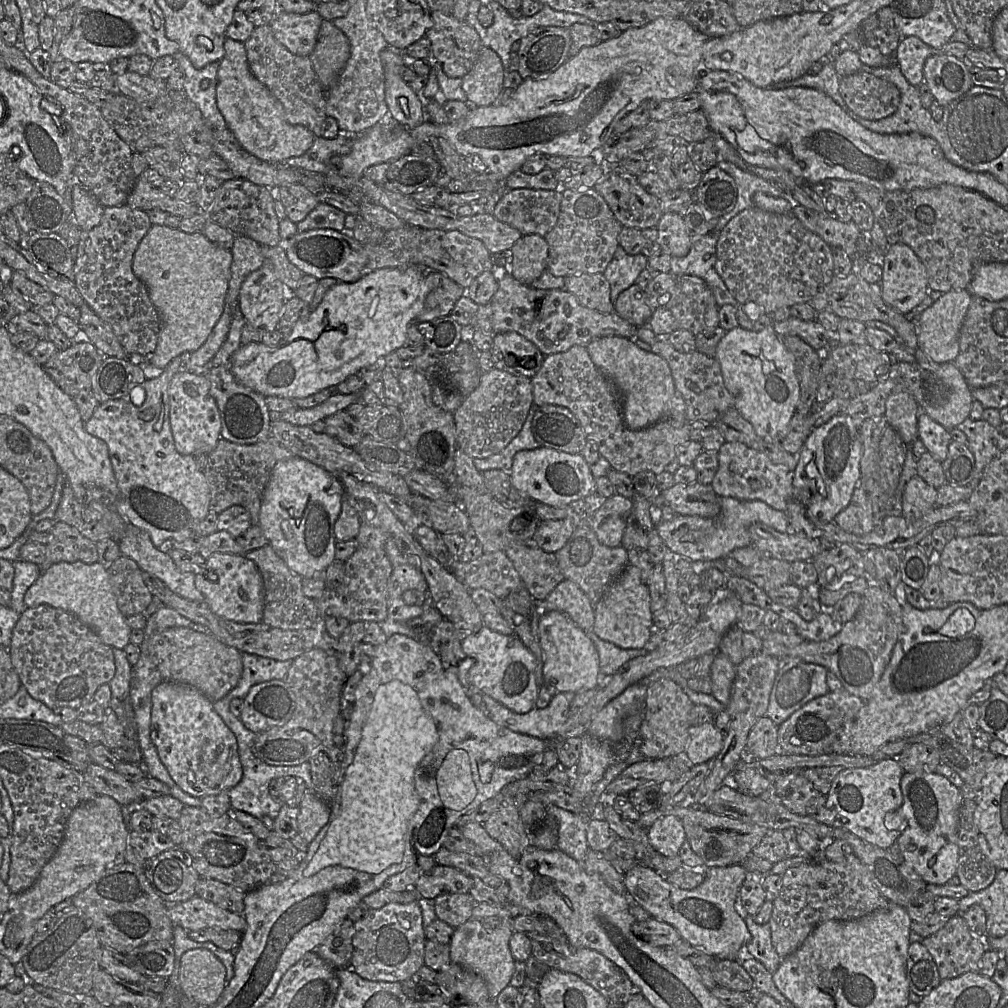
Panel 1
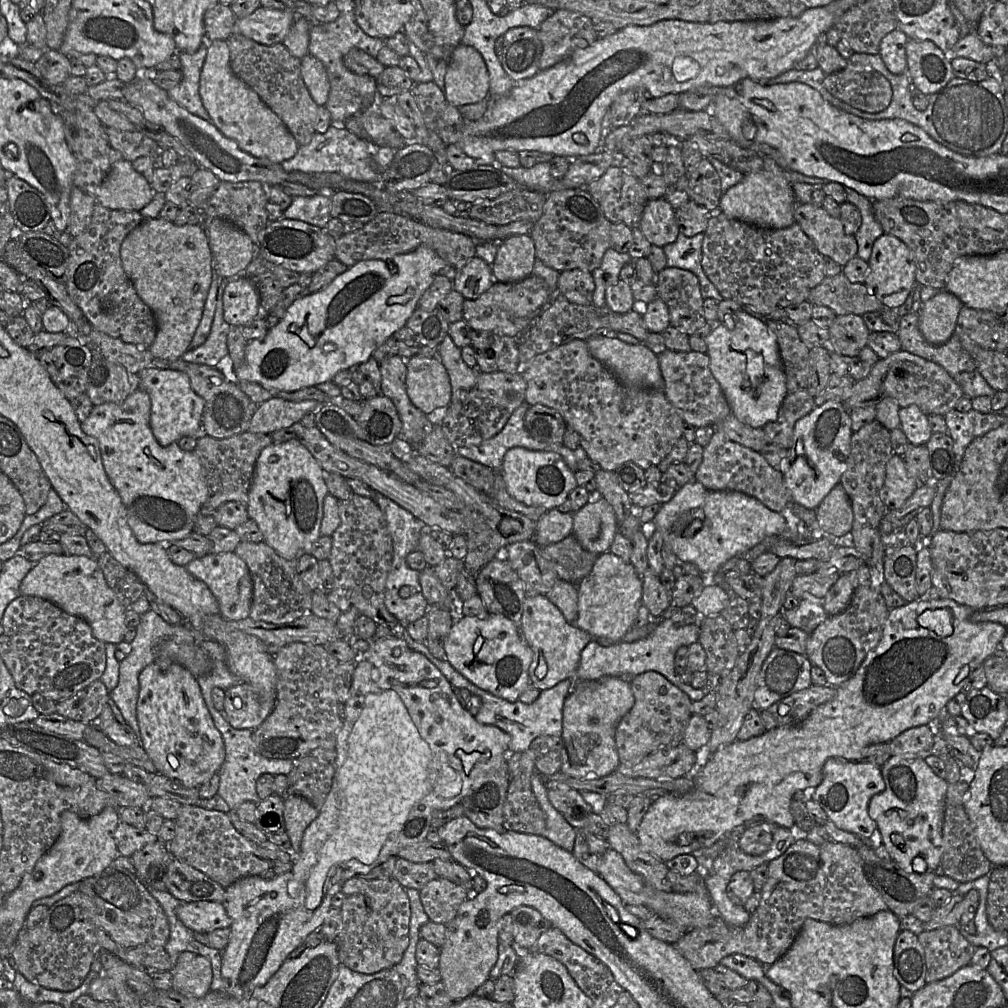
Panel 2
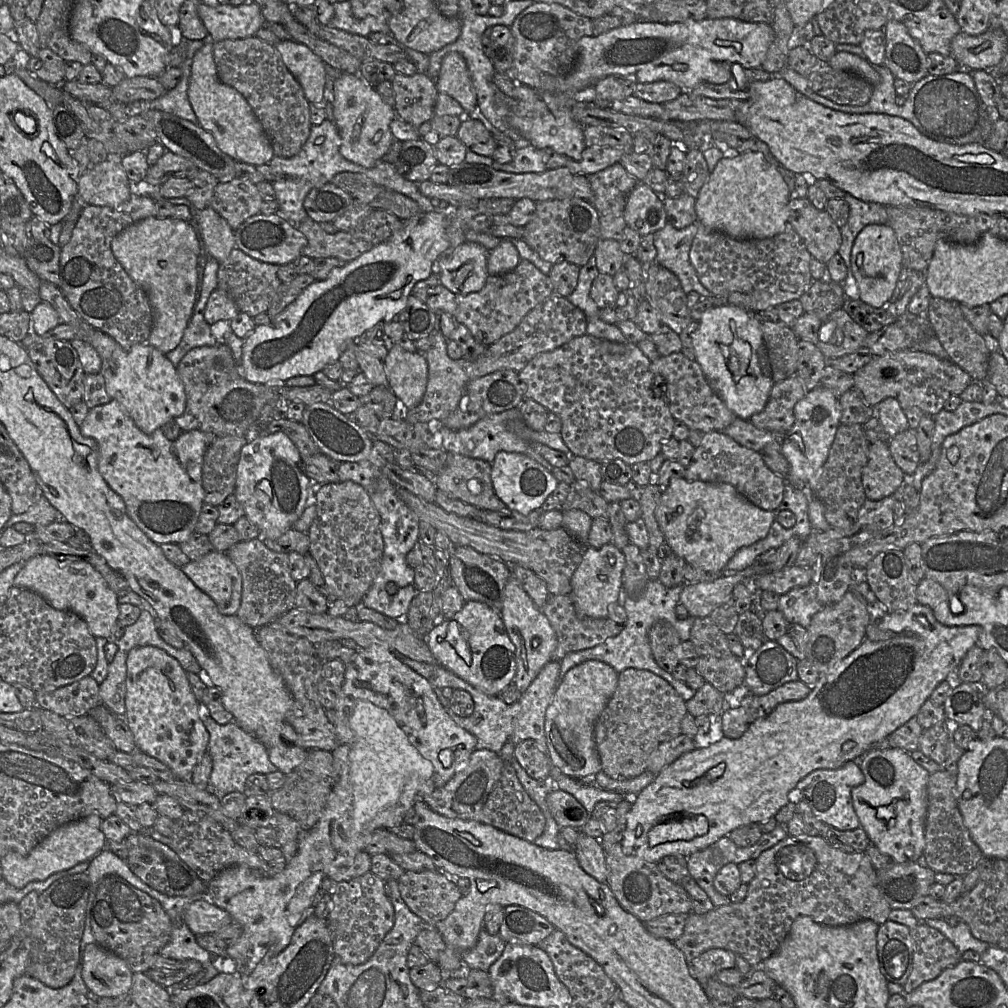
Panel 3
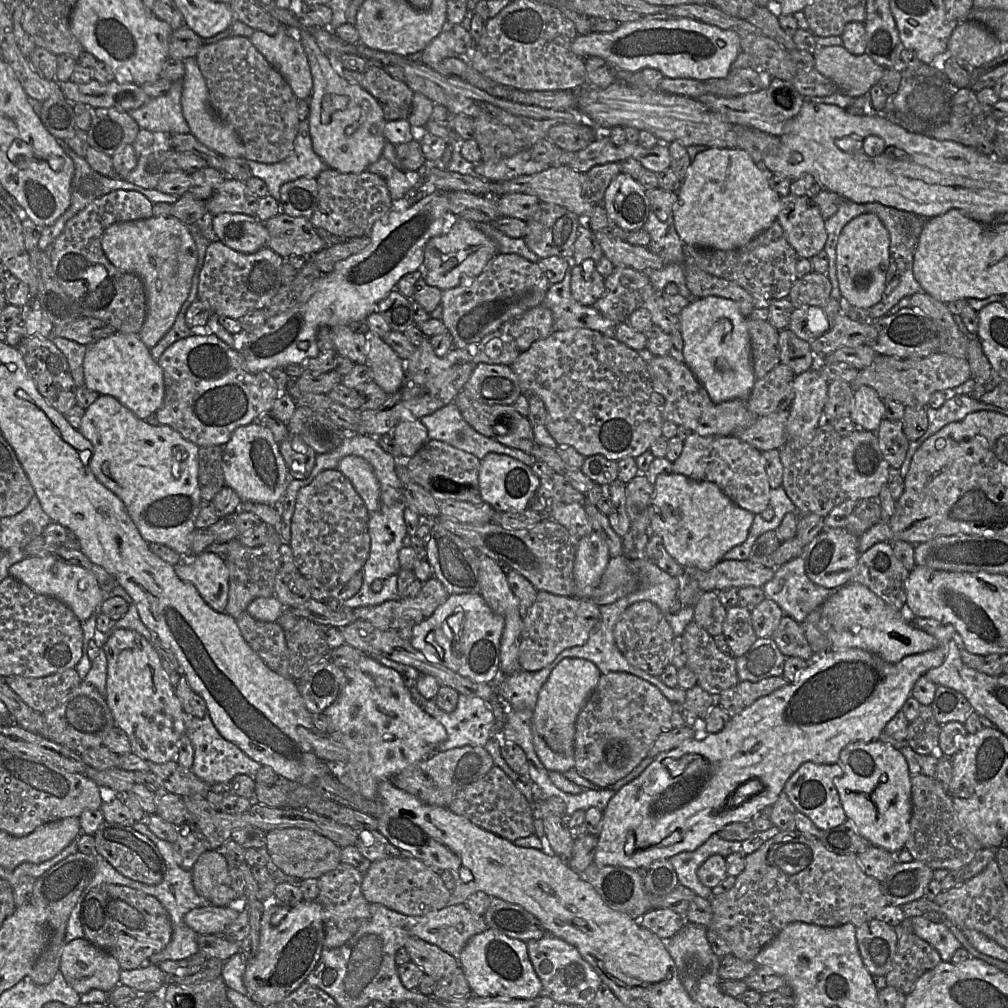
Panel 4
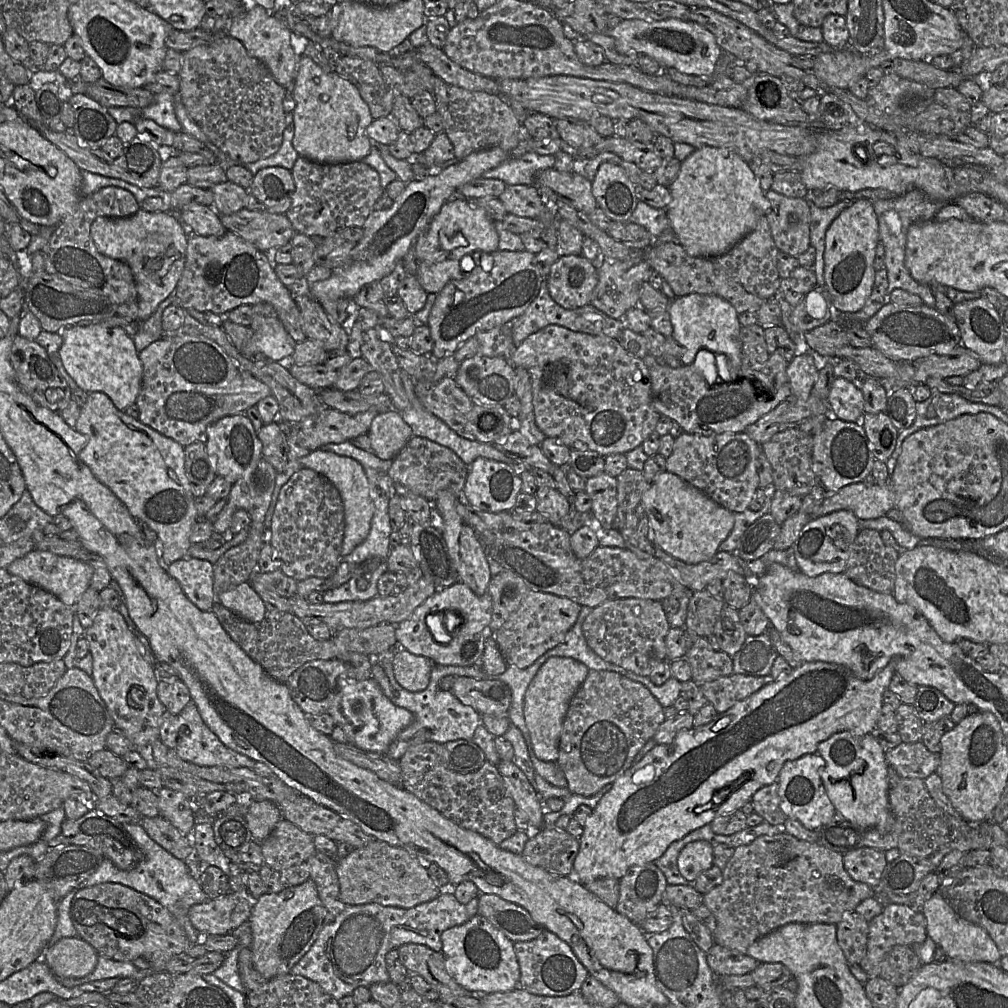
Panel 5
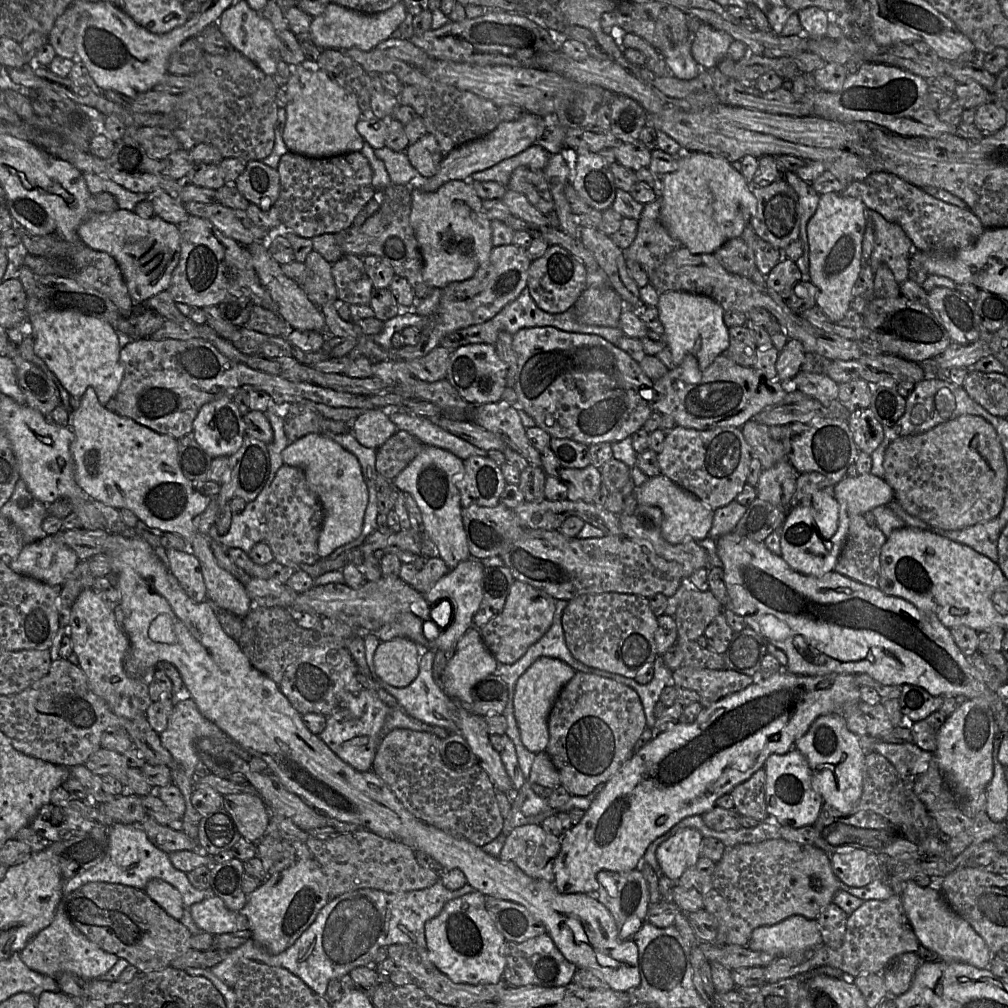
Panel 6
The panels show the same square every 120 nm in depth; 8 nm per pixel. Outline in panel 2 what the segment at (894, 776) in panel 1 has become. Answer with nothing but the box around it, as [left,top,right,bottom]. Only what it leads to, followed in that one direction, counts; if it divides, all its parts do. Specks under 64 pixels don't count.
[808,758,884,841]

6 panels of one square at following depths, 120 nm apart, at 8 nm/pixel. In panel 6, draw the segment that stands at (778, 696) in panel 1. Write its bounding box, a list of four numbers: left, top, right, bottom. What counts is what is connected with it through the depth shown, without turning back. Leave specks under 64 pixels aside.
[722,627,768,676]

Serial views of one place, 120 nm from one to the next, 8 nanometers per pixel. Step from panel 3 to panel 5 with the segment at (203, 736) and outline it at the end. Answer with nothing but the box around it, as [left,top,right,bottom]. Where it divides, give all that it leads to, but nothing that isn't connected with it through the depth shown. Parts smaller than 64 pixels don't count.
[85,607,167,748]

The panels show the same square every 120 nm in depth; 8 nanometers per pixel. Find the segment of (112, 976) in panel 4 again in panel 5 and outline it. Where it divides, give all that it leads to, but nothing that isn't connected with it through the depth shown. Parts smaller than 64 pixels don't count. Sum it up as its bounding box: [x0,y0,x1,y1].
[43,937,98,978]

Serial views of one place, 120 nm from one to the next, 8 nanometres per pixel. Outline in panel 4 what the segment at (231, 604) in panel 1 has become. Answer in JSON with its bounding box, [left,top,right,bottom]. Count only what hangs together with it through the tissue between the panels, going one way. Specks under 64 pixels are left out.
[174,551,229,612]

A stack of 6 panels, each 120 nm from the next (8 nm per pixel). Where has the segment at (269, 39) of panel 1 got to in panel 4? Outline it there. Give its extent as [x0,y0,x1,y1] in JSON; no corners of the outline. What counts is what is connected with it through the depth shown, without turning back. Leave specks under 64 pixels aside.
[195,36,301,164]

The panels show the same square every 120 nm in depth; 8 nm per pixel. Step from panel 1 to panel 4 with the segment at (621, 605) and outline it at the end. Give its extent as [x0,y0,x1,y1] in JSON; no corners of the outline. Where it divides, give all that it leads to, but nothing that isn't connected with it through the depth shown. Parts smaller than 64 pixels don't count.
[573,531,610,597]

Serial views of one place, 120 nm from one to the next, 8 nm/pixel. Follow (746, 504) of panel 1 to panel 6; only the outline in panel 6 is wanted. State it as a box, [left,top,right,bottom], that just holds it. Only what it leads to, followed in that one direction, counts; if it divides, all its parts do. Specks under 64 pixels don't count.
[635,475,714,544]

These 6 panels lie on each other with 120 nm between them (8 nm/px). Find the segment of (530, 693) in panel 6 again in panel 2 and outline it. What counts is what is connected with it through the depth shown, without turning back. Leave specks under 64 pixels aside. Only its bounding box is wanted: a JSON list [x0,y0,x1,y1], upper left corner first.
[560,677,634,779]

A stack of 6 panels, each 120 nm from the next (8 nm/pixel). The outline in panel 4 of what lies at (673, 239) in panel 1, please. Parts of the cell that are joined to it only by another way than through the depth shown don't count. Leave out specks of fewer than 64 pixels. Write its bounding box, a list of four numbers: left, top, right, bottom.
[602,172,651,232]

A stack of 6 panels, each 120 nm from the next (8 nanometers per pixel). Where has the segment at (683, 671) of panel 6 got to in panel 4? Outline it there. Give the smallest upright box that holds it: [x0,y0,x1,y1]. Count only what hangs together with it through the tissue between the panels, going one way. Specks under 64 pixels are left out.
[716,676,789,717]

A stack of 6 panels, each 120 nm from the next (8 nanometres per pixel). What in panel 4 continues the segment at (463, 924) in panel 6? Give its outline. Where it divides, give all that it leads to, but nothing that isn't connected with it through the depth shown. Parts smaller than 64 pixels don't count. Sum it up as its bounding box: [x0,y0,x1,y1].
[458,929,542,999]

